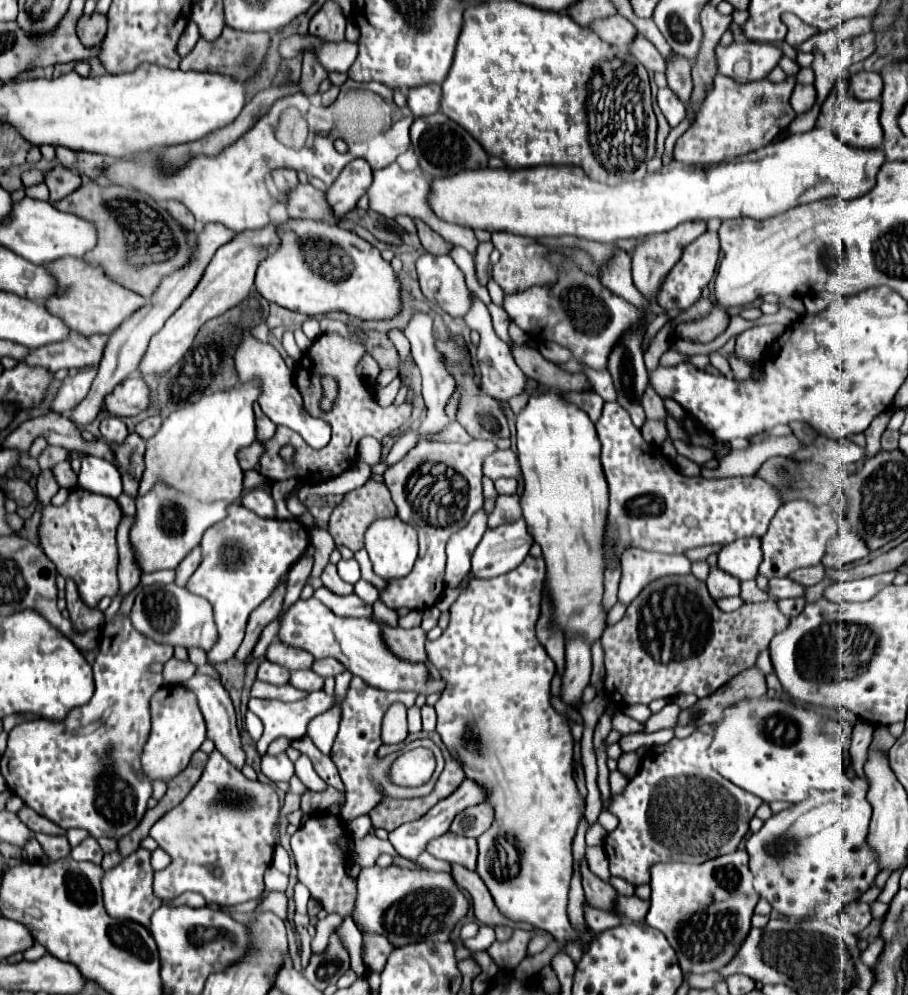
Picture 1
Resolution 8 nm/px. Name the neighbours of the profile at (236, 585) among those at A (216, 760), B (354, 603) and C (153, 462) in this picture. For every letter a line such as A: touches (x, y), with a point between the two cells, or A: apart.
A: apart
B: apart
C: touches (218, 521)

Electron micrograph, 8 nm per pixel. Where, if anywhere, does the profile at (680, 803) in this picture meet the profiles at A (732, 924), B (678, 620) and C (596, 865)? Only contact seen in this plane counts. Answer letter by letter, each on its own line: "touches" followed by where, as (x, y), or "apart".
A: touches (687, 862)
B: apart
C: touches (607, 860)

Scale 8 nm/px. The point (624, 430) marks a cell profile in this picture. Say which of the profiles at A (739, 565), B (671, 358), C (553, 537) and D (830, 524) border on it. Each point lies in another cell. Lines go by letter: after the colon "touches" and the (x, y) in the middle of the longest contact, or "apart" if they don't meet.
A: touches (741, 537)
B: apart
C: touches (606, 482)
D: touches (771, 520)

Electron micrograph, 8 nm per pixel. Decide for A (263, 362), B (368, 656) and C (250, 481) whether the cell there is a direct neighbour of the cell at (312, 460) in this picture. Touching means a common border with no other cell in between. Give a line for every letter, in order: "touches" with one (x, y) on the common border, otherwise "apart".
A: touches (312, 415)
B: apart
C: touches (262, 475)

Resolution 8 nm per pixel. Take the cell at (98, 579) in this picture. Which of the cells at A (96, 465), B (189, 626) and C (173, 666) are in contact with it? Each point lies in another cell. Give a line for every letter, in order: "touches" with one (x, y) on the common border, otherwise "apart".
A: touches (96, 492)
B: apart
C: apart

